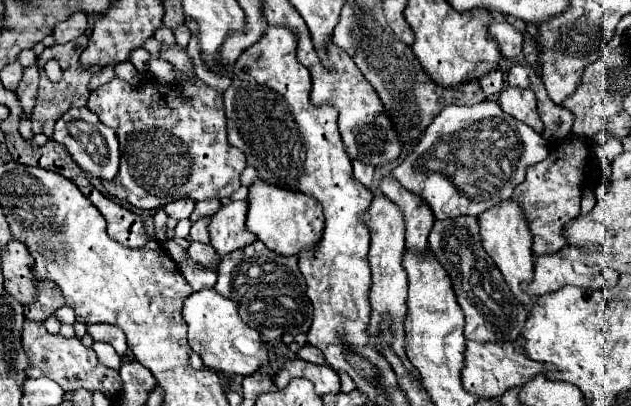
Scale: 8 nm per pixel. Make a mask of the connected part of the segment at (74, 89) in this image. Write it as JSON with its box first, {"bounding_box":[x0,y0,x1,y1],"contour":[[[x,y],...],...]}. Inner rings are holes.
{"bounding_box":[31,34,99,138],"contour":[[[83,34],[81,38],[75,38],[75,42],[67,42],[67,44],[55,44],[51,48],[45,48],[43,54],[37,58],[37,66],[39,66],[39,96],[37,96],[37,104],[33,108],[33,114],[31,114],[31,122],[33,122],[33,132],[35,134],[47,134],[49,138],[53,136],[53,126],[55,122],[69,110],[69,108],[85,108],[87,106],[87,98],[89,98],[89,80],[93,74],[99,72],[99,68],[93,68],[93,70],[83,70],[79,66],[79,54],[85,50],[89,38]],[[47,60],[57,60],[61,64],[61,70],[63,70],[63,80],[53,84],[47,74],[43,72],[43,66],[47,64]]]}

